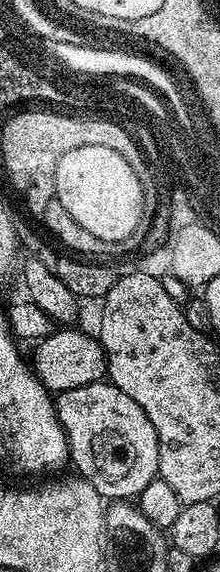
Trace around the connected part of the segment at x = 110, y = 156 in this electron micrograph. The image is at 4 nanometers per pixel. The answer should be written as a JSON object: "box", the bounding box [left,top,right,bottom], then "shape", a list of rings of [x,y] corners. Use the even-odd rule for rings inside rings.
{"box":[55,145,143,241],"shape":[[[85,145],[81,149],[69,149],[65,157],[57,165],[55,174],[55,197],[63,206],[65,213],[70,213],[89,233],[101,237],[101,241],[121,241],[121,237],[129,237],[133,229],[137,229],[137,221],[141,221],[143,209],[143,191],[137,173],[130,168],[129,161],[100,145]]]}

